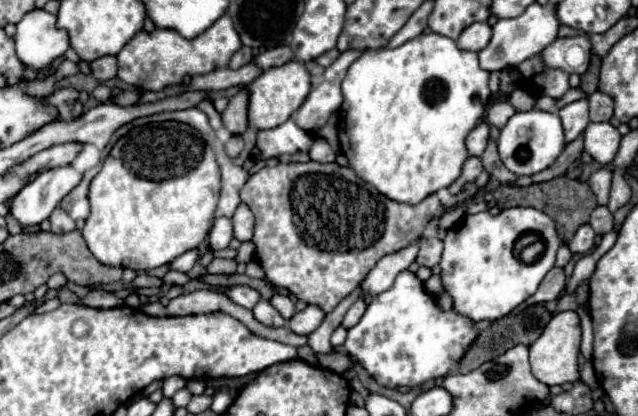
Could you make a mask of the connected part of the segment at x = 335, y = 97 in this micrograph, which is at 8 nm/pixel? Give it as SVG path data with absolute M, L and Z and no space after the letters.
M344 51L330 67L326 67L322 83L310 91L306 101L292 115L296 125L300 125L308 133L316 133L328 123L330 115L336 109L340 109L340 105L342 105L340 83L344 79L350 63L356 61L360 55L362 55L362 51Z

